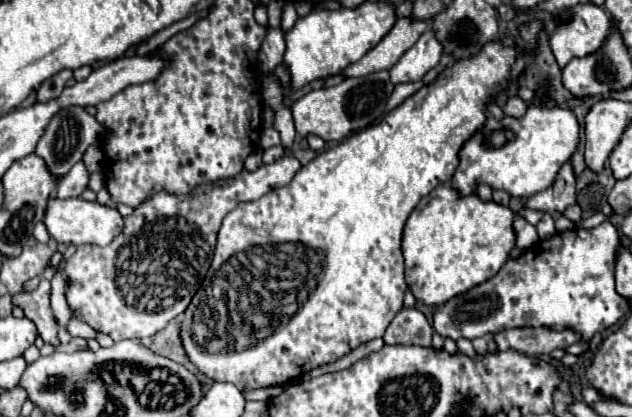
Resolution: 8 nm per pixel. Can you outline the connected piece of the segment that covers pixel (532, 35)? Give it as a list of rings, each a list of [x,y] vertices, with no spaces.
[[[533,19],[529,23],[519,25],[517,37],[513,45],[505,45],[501,39],[493,39],[493,43],[485,43],[477,55],[471,55],[469,59],[455,61],[451,67],[445,67],[429,85],[421,87],[417,93],[407,97],[399,107],[389,111],[377,125],[371,125],[367,129],[361,129],[349,137],[345,137],[341,143],[335,147],[319,153],[313,161],[309,161],[305,167],[299,169],[299,173],[293,177],[293,181],[285,187],[273,189],[267,195],[263,195],[257,201],[241,203],[237,205],[225,219],[217,235],[217,247],[213,255],[213,263],[195,293],[193,301],[185,309],[181,317],[181,337],[183,337],[183,347],[187,351],[187,357],[191,363],[205,373],[213,381],[229,381],[237,385],[241,391],[243,389],[261,389],[261,387],[273,387],[277,383],[285,383],[289,379],[299,379],[303,373],[309,373],[311,369],[333,363],[335,359],[347,355],[351,349],[383,337],[385,329],[393,321],[393,317],[399,313],[403,307],[403,295],[407,289],[405,281],[405,265],[403,265],[403,255],[401,255],[401,235],[405,221],[409,213],[415,209],[419,199],[423,195],[429,195],[439,183],[451,181],[457,165],[459,165],[459,151],[473,137],[477,129],[483,127],[487,119],[487,103],[493,101],[493,87],[511,79],[513,65],[521,55],[535,55],[539,49],[539,35],[543,29],[543,21]]]

